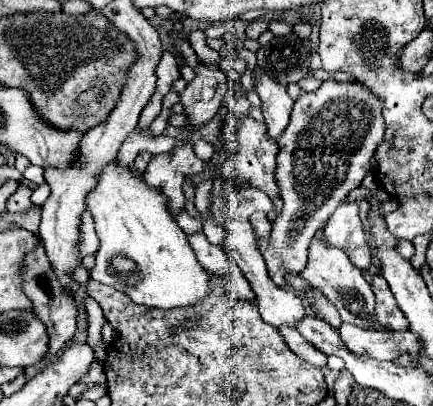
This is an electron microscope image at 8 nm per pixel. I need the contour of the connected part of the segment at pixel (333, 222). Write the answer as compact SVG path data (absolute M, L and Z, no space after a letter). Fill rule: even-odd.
M342 202L340 208L336 208L324 228L324 242L332 248L344 250L350 262L358 268L372 264L356 202Z

